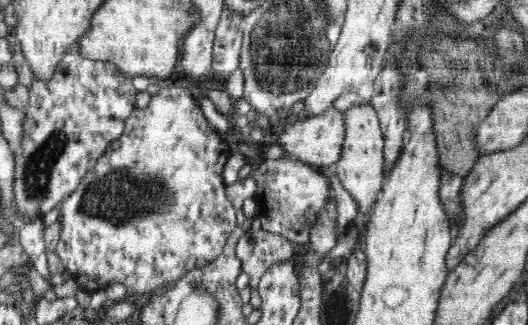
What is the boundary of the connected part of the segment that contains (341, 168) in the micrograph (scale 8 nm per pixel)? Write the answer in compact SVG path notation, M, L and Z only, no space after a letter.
M370 105L344 111L344 145L336 162L336 176L362 214L371 214L385 181L384 136L376 110Z

